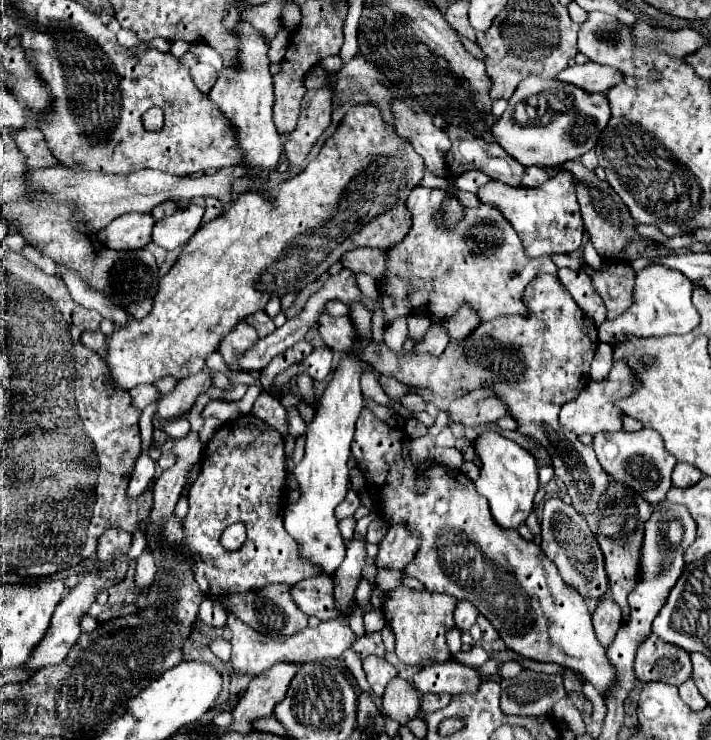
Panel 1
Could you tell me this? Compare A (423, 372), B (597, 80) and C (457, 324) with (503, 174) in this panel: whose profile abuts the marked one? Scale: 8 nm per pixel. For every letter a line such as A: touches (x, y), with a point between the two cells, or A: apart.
A: apart
B: apart
C: apart

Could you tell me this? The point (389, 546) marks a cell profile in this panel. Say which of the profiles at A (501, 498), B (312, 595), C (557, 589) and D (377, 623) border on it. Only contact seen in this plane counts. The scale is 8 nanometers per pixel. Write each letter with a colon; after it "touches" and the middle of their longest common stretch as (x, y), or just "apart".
A: apart
B: apart
C: touches (410, 531)
D: apart

